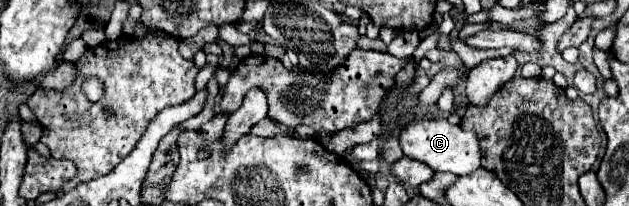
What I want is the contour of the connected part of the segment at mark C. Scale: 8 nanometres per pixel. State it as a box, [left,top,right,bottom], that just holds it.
[399,119,481,175]

